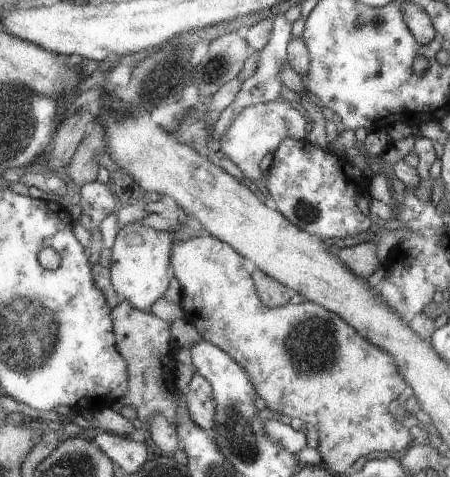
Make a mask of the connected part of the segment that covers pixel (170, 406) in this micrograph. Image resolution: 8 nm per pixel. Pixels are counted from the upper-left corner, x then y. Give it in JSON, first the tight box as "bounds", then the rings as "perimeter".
{"bounds":[110,300,180,424],"perimeter":[[[128,300],[122,301],[111,310],[110,319],[113,321],[116,348],[128,368],[128,392],[113,402],[110,408],[120,413],[123,407],[132,407],[136,417],[144,423],[150,414],[160,412],[175,424],[178,416],[176,400],[180,397],[175,384],[175,373],[179,364],[174,354],[171,324],[145,311],[137,310]]]}

